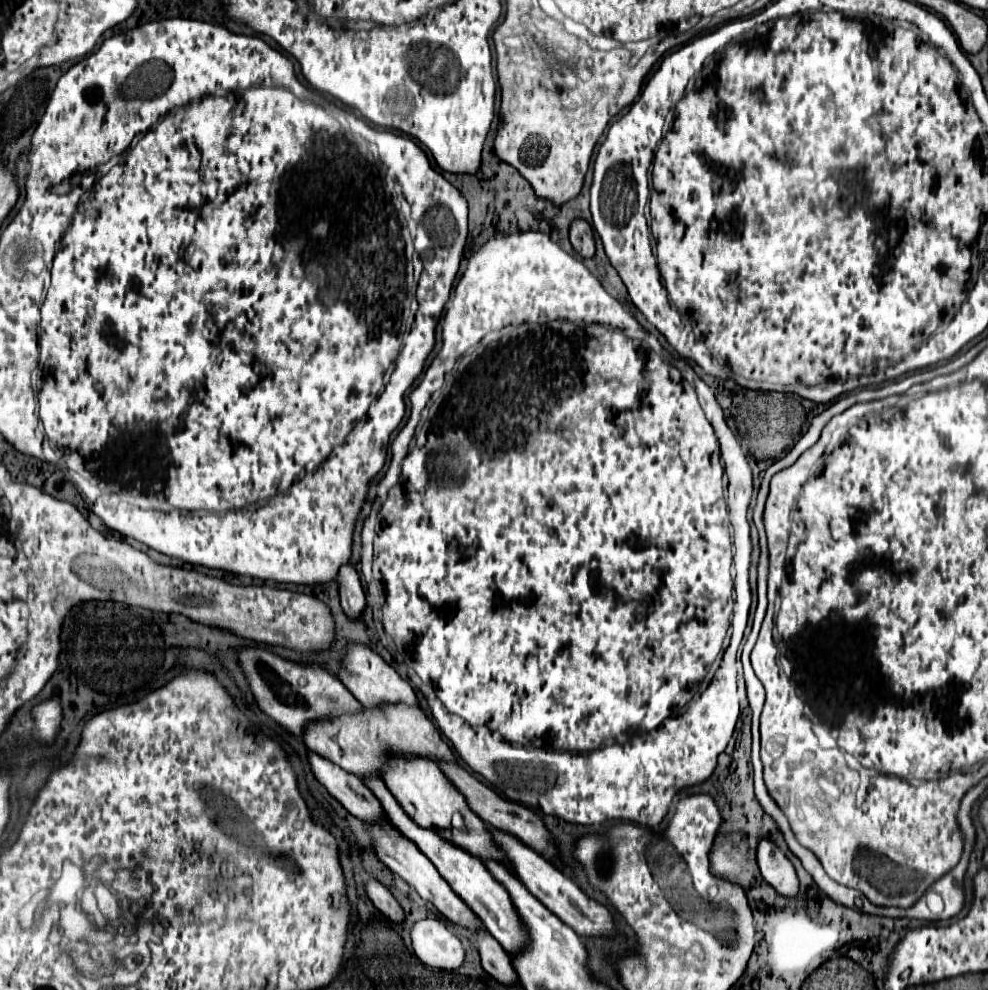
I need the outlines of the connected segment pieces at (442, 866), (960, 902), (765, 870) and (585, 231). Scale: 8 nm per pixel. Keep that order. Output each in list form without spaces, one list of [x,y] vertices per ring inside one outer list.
[[[364,779],[364,783],[382,801],[384,811],[388,813],[394,827],[398,827],[398,831],[404,837],[414,841],[418,845],[418,849],[434,863],[438,873],[448,881],[448,885],[456,891],[456,895],[460,895],[462,901],[480,917],[480,921],[484,923],[488,933],[492,937],[496,937],[496,941],[504,947],[504,951],[510,955],[516,955],[516,951],[520,951],[520,947],[524,947],[524,927],[520,927],[520,919],[516,919],[516,907],[512,907],[512,901],[508,899],[508,891],[504,891],[504,887],[500,887],[500,883],[496,883],[496,879],[492,879],[492,875],[488,875],[488,871],[484,871],[484,863],[480,859],[472,857],[470,853],[466,853],[464,849],[444,841],[436,831],[418,827],[408,815],[404,815],[402,807],[398,805],[394,795],[388,791],[388,787],[380,779],[368,779],[368,781]]]
[[[970,847],[964,849],[960,863],[942,879],[938,879],[934,887],[930,887],[914,907],[910,909],[876,907],[868,899],[864,899],[862,913],[892,917],[892,919],[920,919],[922,921],[946,921],[956,917],[964,907],[964,891],[956,891],[956,887],[962,885],[964,881],[968,859],[970,859]]]
[[[762,839],[758,845],[758,867],[762,871],[764,881],[772,885],[778,895],[788,899],[798,895],[800,883],[796,871],[786,859],[786,855],[770,839]]]
[[[576,219],[570,227],[570,241],[572,241],[572,247],[574,251],[584,257],[584,259],[592,259],[594,253],[596,253],[596,247],[594,247],[594,233],[592,233],[592,227],[590,223],[586,223],[584,219]]]

